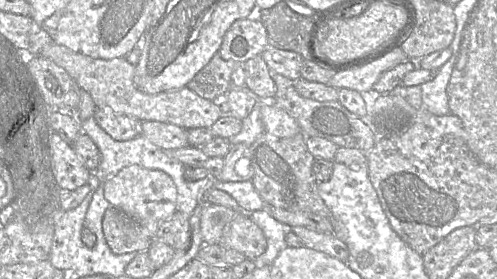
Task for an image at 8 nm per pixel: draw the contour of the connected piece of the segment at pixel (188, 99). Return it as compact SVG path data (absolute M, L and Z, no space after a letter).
M57 44L45 45L41 49L40 56L52 60L66 70L79 87L91 95L97 108L109 107L116 113L140 121L170 123L186 130L210 128L221 117L219 109L211 100L200 97L188 87L157 94L141 91L134 83L135 66L124 57L97 59Z

